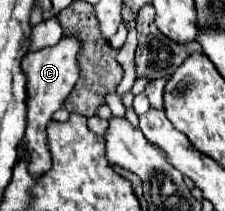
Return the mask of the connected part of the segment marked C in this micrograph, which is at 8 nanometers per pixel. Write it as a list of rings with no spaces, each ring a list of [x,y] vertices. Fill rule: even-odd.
[[[63,35],[61,41],[53,47],[45,47],[39,51],[29,51],[23,57],[23,71],[27,73],[27,131],[23,137],[23,149],[29,149],[33,155],[31,173],[39,175],[51,167],[51,151],[47,143],[47,123],[51,121],[53,113],[63,107],[63,101],[75,87],[81,67],[79,55],[83,49],[83,41],[77,35]]]

